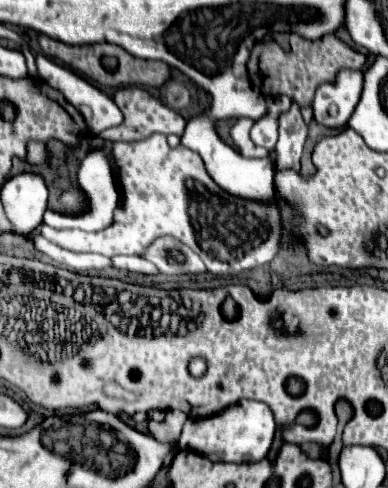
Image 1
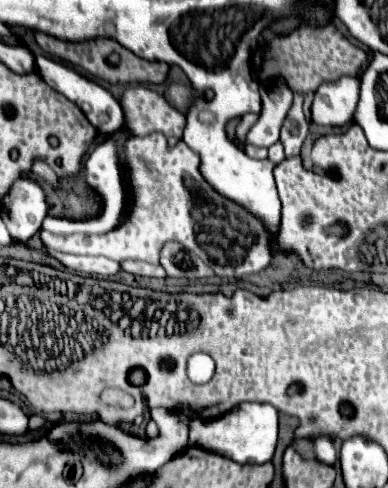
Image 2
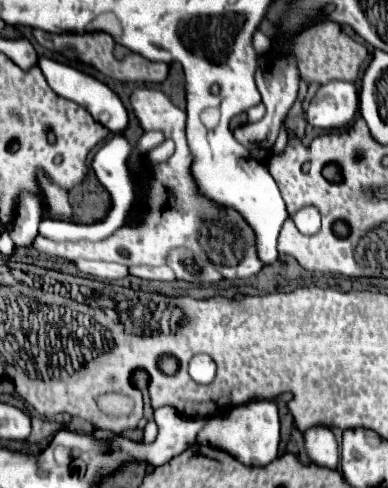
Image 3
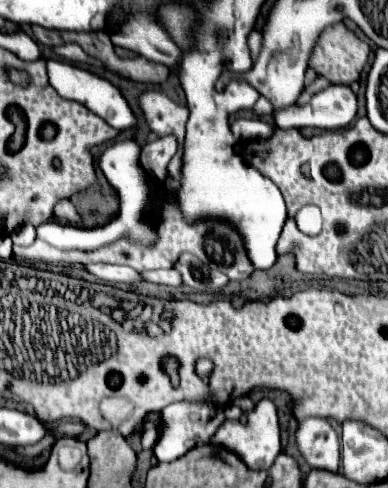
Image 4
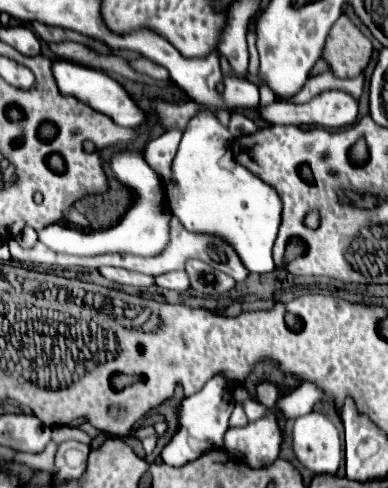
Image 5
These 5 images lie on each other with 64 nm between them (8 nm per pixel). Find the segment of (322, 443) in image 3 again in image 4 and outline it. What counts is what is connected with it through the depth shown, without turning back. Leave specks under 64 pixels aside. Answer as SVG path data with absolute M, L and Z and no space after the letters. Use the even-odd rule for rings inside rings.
M308 416L298 422L296 430L298 452L314 470L338 472L340 440L326 418Z

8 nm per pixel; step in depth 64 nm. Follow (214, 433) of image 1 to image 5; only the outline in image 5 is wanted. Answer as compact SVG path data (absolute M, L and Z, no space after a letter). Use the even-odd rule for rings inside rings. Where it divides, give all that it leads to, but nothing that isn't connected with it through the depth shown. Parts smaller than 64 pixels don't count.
M264 382L264 396L260 398L260 402L264 406L274 406L276 400L278 400L278 388L274 384L270 384L270 382ZM272 416L258 422L250 422L246 428L230 428L224 436L226 448L246 458L252 468L262 468L272 464L280 454L280 428Z

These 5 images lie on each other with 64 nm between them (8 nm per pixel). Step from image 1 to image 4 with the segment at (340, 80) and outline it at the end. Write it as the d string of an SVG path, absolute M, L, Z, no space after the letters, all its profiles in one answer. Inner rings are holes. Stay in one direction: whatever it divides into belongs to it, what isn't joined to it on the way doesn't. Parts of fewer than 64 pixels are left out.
M332 84L332 88L314 94L306 106L278 108L272 118L280 128L346 128L356 118L356 94L346 84Z

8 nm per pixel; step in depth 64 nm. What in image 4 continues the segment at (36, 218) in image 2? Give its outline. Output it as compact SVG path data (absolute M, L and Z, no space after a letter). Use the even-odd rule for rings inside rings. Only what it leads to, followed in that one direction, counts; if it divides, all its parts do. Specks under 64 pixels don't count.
M26 224L24 228L20 228L20 232L12 234L12 242L18 246L30 246L36 240L36 228L32 228L32 224Z

